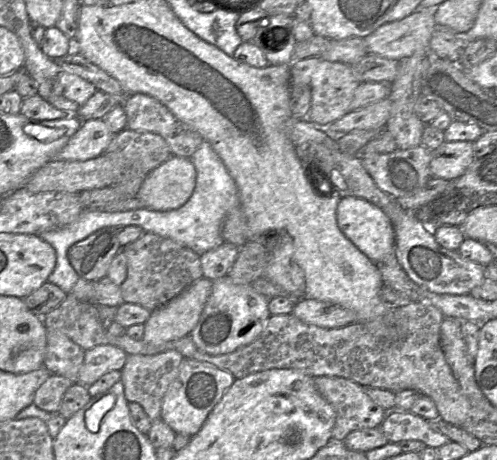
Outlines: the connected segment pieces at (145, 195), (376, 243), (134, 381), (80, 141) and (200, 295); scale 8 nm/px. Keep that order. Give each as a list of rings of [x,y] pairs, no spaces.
[[[171,156],[148,174],[136,197],[146,209],[175,210],[189,200],[196,179],[196,169],[189,158]]]
[[[342,197],[337,206],[336,219],[343,234],[373,262],[379,263],[394,252],[395,233],[391,220],[371,202],[359,197]]]
[[[168,350],[155,355],[131,354],[121,370],[121,381],[128,403],[139,404],[151,421],[161,419],[162,402],[169,385],[177,377],[183,356],[176,350]]]
[[[103,119],[82,122],[80,129],[56,155],[56,160],[87,161],[105,153],[115,134]]]
[[[200,278],[175,298],[150,313],[142,340],[154,346],[190,335],[212,292],[213,281]]]

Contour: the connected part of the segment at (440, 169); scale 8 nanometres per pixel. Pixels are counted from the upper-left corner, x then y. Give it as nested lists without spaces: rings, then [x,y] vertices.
[[[445,141],[438,148],[431,150],[431,176],[454,180],[464,173],[473,160],[473,142]]]

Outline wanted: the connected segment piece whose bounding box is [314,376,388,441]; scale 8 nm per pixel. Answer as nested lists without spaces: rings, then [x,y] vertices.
[[[317,376],[314,377],[314,383],[318,392],[336,413],[332,440],[343,441],[353,431],[379,427],[388,414],[388,411],[371,399],[362,385],[352,380],[343,377]]]

